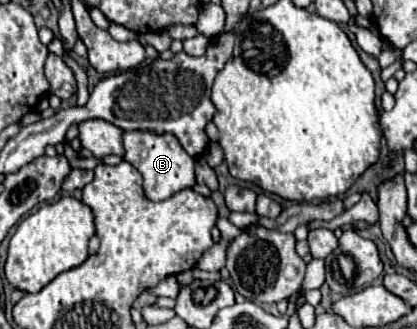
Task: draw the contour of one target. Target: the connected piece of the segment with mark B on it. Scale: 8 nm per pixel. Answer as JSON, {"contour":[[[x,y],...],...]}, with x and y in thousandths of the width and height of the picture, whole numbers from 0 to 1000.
{"contour":[[[302,398],[297,404],[297,483],[321,502],[345,538],[345,587],[360,611],[393,611],[417,587],[465,568],[465,483],[436,453],[417,410],[374,410],[355,398]]]}

